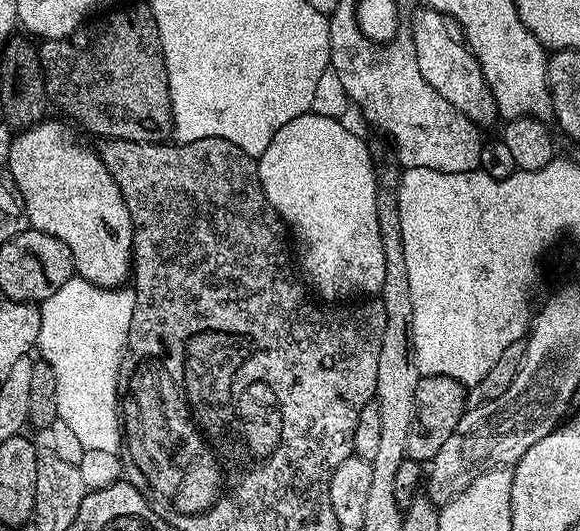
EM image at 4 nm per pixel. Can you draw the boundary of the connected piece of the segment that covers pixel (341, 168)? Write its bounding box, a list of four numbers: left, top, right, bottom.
[256,112,384,300]

